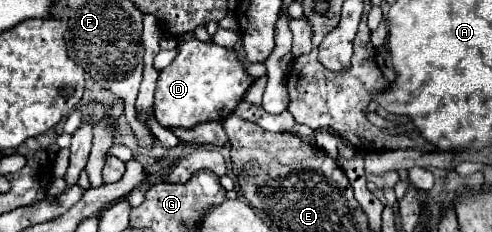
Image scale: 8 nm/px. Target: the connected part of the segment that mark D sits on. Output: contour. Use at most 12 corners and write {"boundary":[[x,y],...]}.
{"boundary":[[178,37],[156,121],[222,121],[254,83],[236,49]]}

